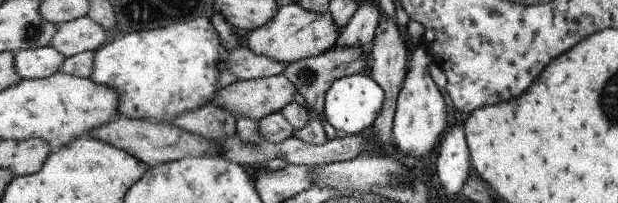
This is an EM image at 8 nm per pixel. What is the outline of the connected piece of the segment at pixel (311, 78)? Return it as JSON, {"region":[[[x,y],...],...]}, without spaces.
{"region":[[[339,44],[332,47],[332,49],[321,53],[320,55],[306,58],[294,63],[291,63],[286,67],[284,75],[290,79],[290,83],[296,87],[296,91],[302,94],[304,101],[310,105],[308,107],[308,123],[304,129],[295,129],[294,138],[301,139],[304,142],[310,144],[315,143],[317,146],[324,145],[328,141],[326,133],[324,133],[324,127],[322,126],[323,105],[328,93],[328,89],[332,87],[337,79],[349,76],[352,74],[360,74],[362,71],[366,71],[370,66],[370,57],[362,57],[364,53],[363,47],[342,47]]]}

